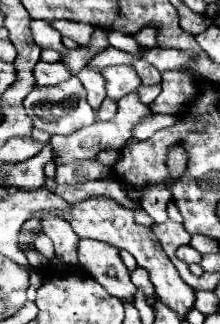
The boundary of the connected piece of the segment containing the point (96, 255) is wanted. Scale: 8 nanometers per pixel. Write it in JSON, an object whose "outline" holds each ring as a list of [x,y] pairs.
{"outline":[[[79,238],[77,256],[79,256],[79,266],[89,276],[93,276],[109,294],[117,296],[119,300],[133,302],[135,286],[115,246],[91,238]]]}

